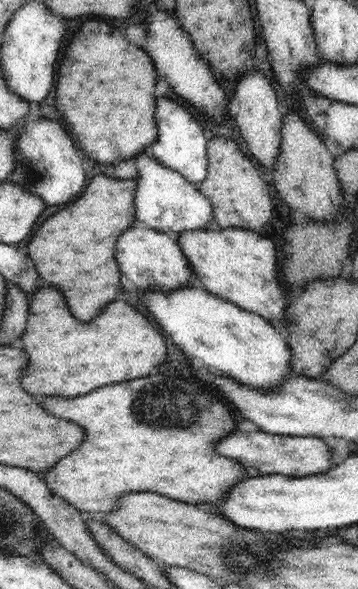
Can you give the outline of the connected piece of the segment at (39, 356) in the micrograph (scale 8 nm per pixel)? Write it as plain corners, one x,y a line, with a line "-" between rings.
43,287
29,298
25,335
21,335
29,355
27,375
21,383
27,393
41,397
79,397
81,393
89,393
101,385
145,377
153,367
165,361
165,338
149,319
125,301
109,303
107,311
93,321
97,321
97,325
73,319
59,289

